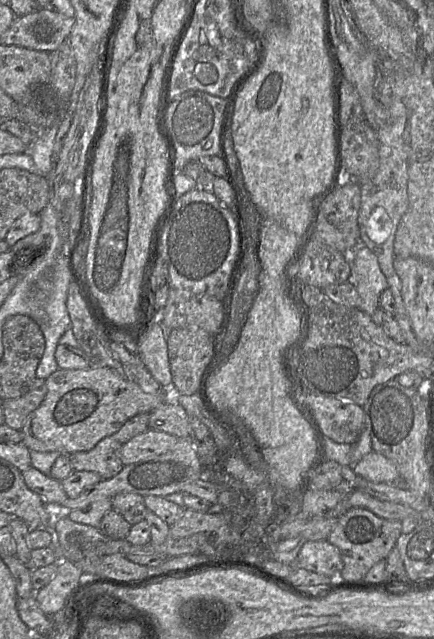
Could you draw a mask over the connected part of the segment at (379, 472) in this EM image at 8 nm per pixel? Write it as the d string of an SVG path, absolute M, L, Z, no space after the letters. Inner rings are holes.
M376 451L366 454L352 469L355 475L375 483L392 483L400 476L395 464Z

